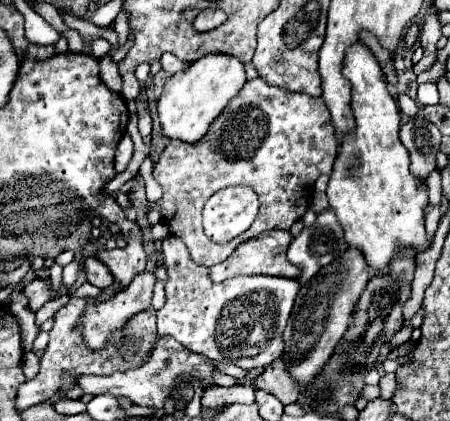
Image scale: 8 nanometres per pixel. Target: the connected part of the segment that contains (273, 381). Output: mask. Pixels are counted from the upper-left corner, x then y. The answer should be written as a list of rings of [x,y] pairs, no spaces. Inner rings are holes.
[[[279,359],[273,361],[271,365],[267,365],[263,369],[263,373],[253,379],[253,387],[273,393],[283,405],[293,401],[289,393],[295,393],[295,401],[299,397],[299,389],[295,389],[295,385],[291,385],[291,381],[287,381],[287,371],[283,369],[283,361],[279,361]]]

